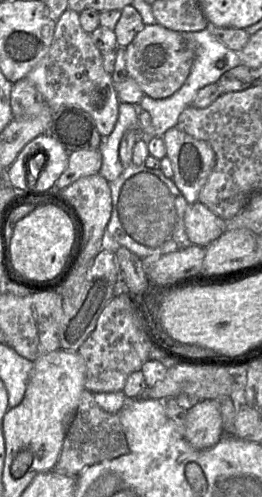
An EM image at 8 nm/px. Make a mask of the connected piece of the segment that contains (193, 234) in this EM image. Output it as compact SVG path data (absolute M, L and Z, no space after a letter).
M201 202L189 204L185 211L186 233L192 244L206 247L227 231L226 220Z

